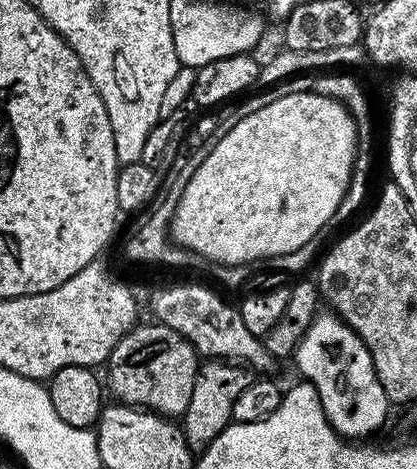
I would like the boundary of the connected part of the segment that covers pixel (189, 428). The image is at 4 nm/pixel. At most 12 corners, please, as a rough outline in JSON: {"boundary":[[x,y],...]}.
{"boundary":[[235,361],[201,362],[182,416],[193,453],[233,422],[253,372]]}

